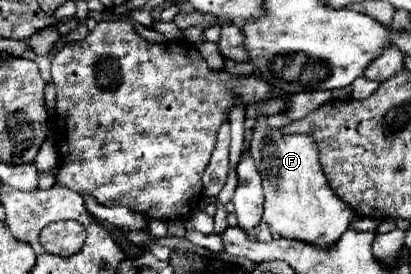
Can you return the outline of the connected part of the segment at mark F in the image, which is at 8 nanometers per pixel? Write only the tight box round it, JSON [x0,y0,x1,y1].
[250,116,353,246]

